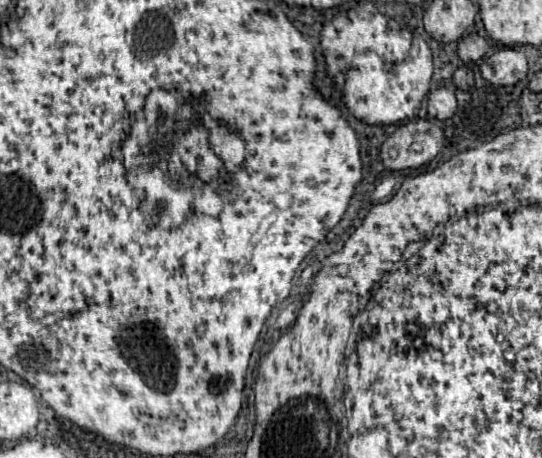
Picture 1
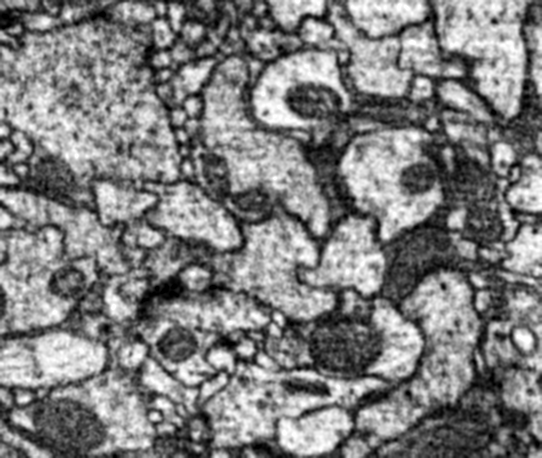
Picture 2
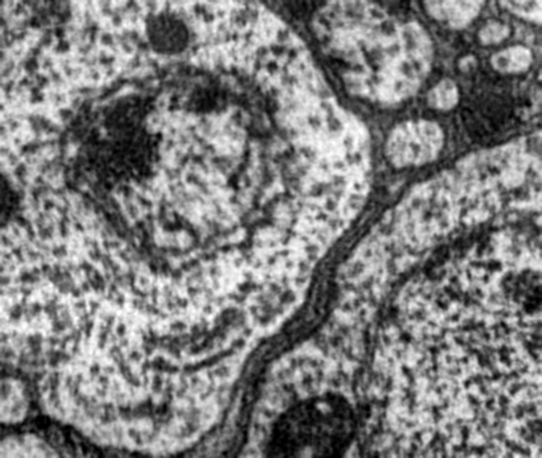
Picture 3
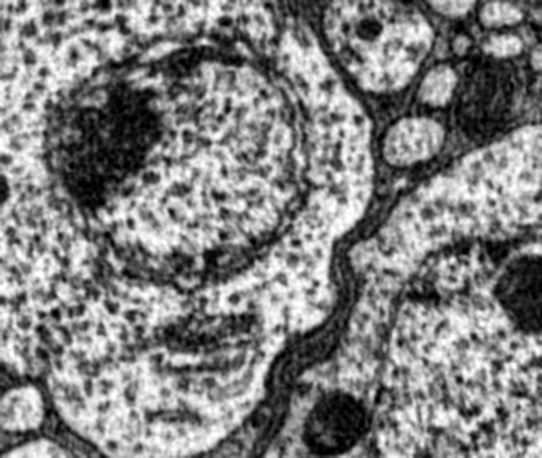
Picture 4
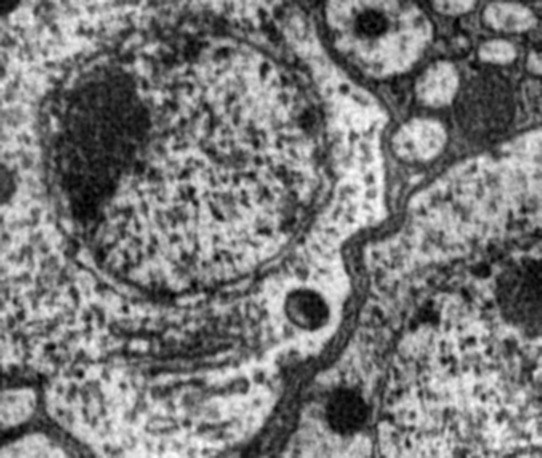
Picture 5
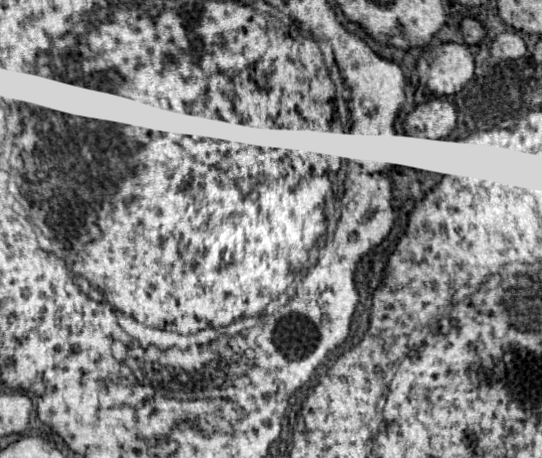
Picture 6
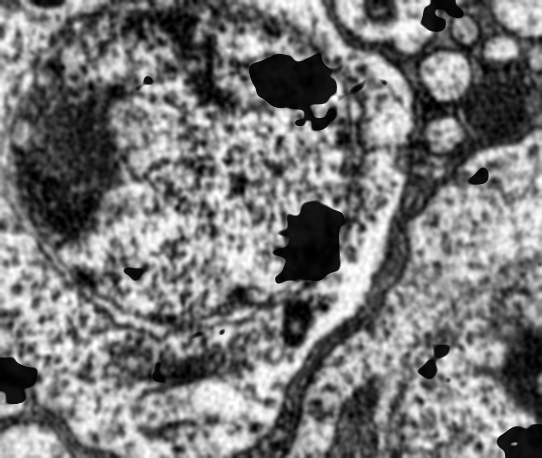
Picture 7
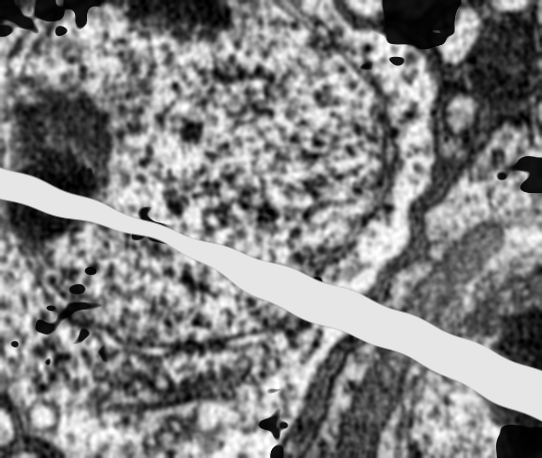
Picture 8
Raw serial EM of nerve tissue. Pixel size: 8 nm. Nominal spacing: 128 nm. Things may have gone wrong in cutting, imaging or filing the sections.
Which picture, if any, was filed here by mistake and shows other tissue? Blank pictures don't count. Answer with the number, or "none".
2

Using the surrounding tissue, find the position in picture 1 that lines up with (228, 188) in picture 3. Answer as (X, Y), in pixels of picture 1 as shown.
(231, 184)

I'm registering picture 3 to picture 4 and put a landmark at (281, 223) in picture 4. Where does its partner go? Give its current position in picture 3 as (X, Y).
(282, 227)

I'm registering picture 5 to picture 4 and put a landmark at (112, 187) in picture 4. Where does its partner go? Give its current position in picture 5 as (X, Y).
(121, 190)

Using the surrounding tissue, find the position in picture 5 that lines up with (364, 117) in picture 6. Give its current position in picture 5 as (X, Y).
(362, 138)

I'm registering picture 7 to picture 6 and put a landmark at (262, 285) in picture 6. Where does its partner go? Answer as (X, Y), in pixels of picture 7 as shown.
(267, 259)

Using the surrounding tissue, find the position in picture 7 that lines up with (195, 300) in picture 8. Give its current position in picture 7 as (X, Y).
(199, 289)

